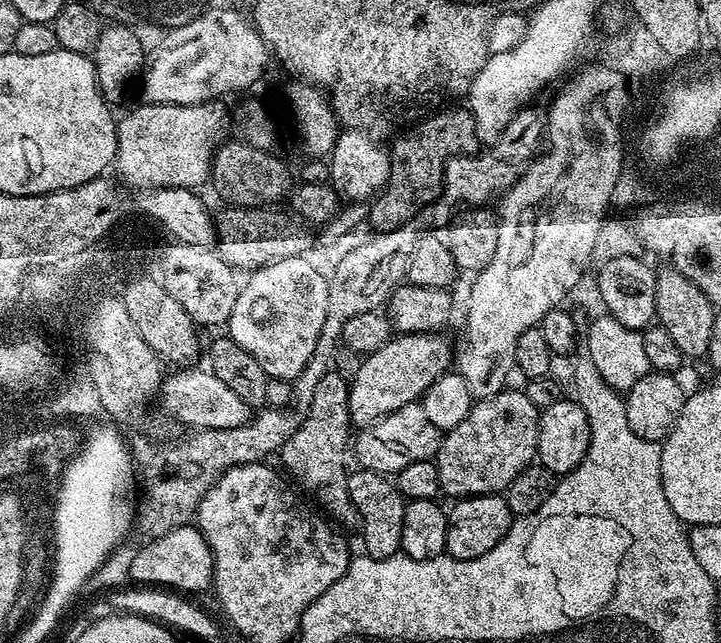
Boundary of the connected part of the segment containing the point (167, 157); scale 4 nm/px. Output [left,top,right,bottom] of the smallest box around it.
[114,102,226,190]

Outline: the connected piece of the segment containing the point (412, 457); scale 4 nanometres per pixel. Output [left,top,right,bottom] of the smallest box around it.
[354,403,441,474]

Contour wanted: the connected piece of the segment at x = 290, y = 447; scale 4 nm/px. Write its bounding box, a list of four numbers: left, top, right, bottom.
[278,382,360,530]

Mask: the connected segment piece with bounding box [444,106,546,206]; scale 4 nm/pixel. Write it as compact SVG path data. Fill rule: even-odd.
M521 106L510 118L510 122L502 130L502 134L492 145L477 151L475 156L463 157L462 163L449 162L444 165L445 177L450 178L450 188L456 193L450 196L453 205L456 206L480 206L485 201L495 201L497 197L508 191L512 183L518 179L524 169L536 159L541 151L542 141L546 136L546 116L543 111L532 108L533 106ZM464 168L468 173L464 176ZM484 196L488 200L484 200ZM464 204L464 205L460 205Z

